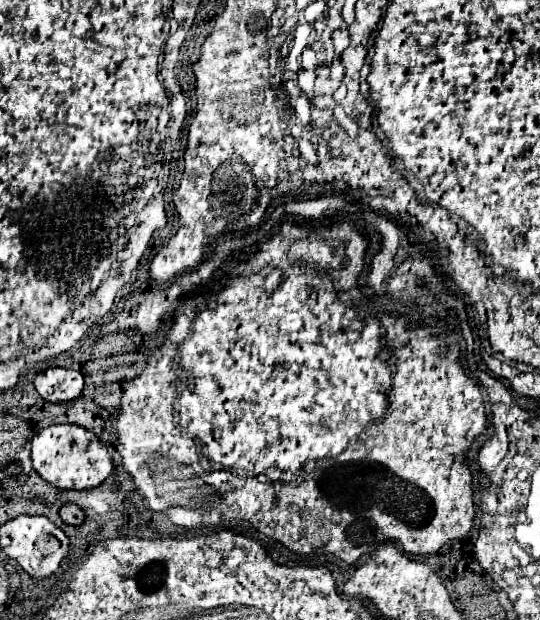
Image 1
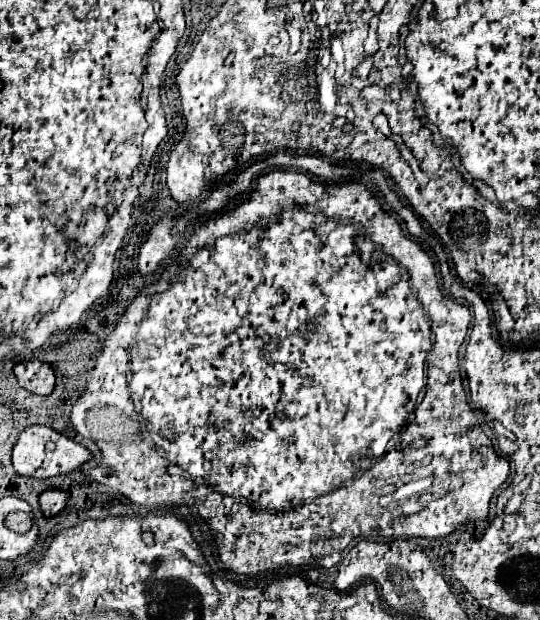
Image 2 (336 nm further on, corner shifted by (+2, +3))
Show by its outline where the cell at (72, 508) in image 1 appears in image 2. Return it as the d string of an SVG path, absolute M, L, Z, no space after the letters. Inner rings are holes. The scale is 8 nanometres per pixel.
M48 489L40 495L40 509L44 515L58 515L66 507L66 493L60 489Z

